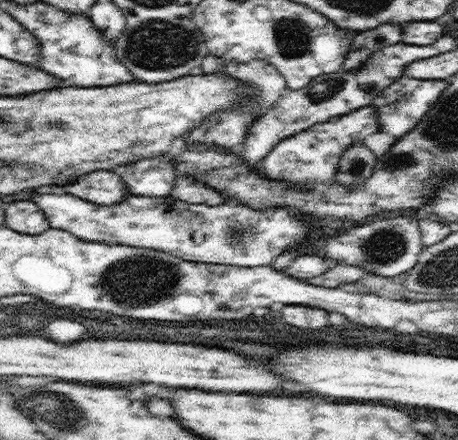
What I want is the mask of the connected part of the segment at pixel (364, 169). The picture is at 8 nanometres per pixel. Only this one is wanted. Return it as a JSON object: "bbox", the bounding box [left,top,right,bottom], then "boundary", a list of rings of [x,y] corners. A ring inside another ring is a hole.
{"bbox":[336,142,376,187],"boundary":[[[362,142],[352,143],[340,157],[336,182],[347,187],[363,185],[373,175],[376,158]]]}

